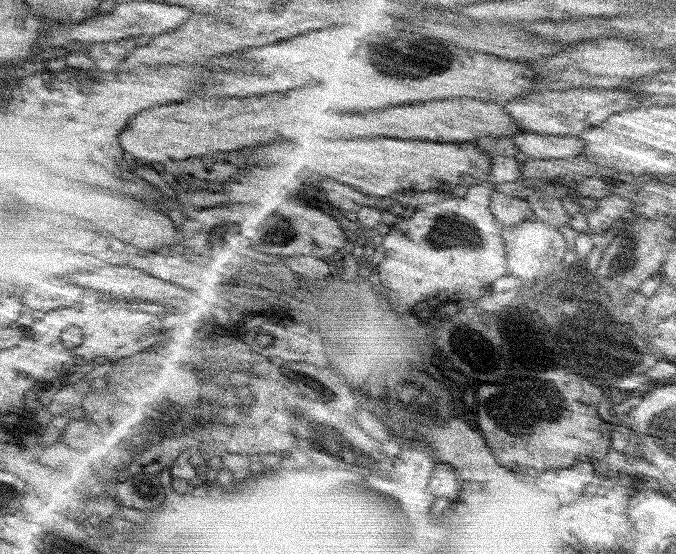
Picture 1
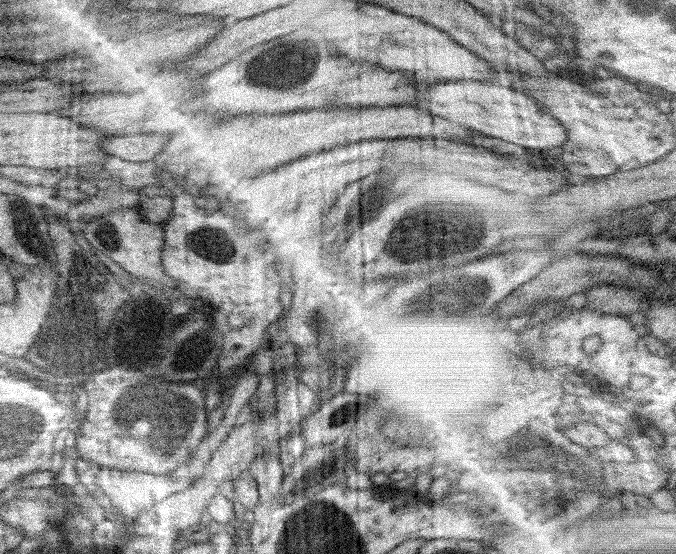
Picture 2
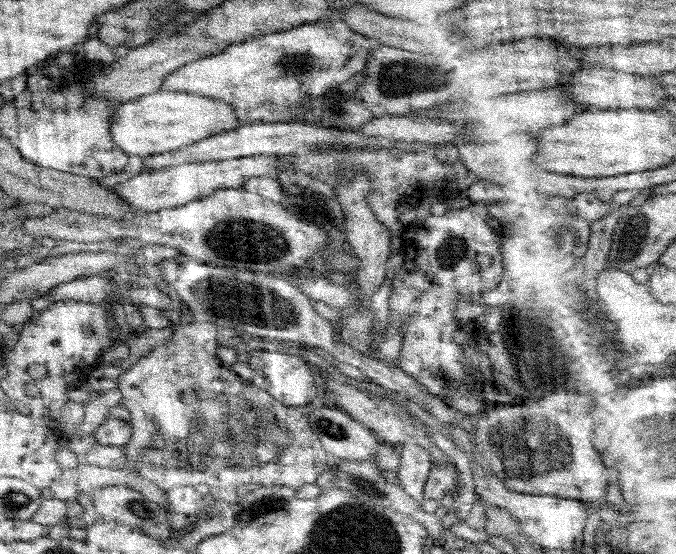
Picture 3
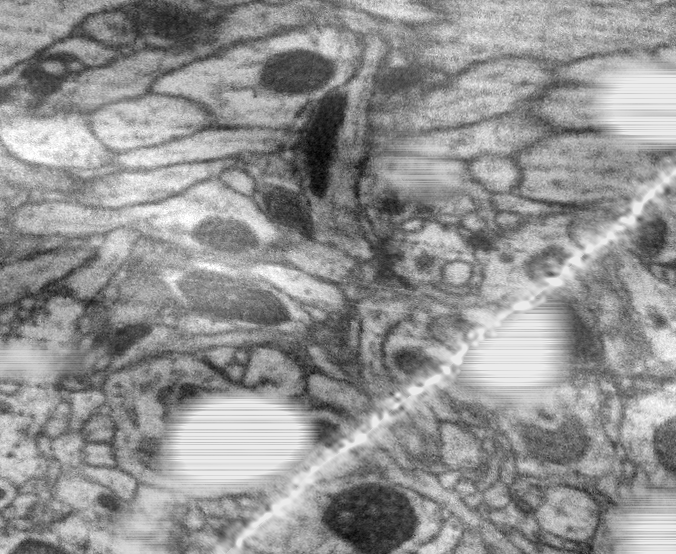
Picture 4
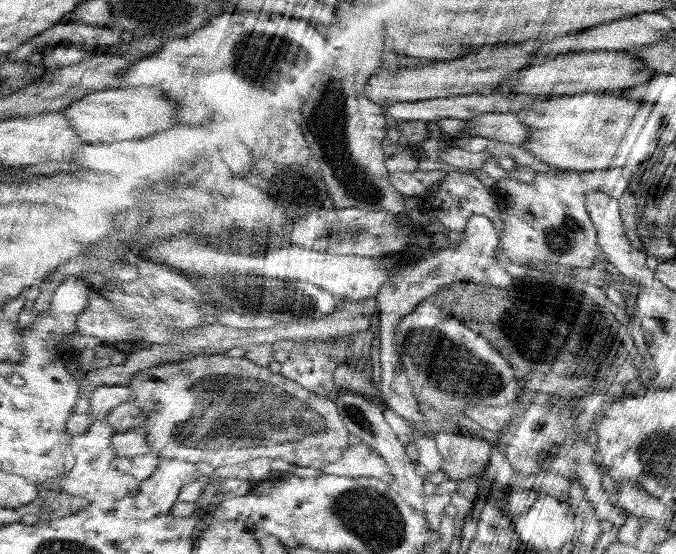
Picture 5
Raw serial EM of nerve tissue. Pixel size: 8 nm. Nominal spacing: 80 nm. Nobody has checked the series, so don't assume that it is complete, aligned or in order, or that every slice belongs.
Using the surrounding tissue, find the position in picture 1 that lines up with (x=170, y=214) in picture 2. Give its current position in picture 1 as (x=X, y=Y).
(x=490, y=206)

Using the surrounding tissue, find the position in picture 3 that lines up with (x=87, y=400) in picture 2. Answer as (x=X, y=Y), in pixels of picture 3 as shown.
(x=595, y=423)

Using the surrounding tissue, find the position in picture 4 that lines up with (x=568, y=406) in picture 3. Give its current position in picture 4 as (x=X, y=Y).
(x=586, y=383)

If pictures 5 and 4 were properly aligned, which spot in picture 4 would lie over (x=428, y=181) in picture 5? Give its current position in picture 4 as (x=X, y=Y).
(x=400, y=230)

